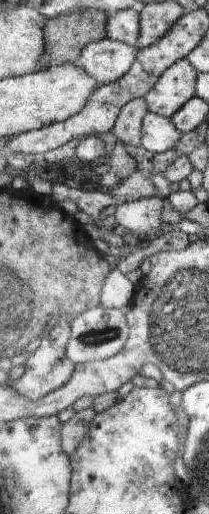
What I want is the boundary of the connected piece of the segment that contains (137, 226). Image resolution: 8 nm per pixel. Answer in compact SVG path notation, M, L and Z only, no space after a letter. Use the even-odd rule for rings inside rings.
M162 196L122 203L114 214L120 230L130 231L142 239L151 240L164 233L162 230L162 212L164 212Z

